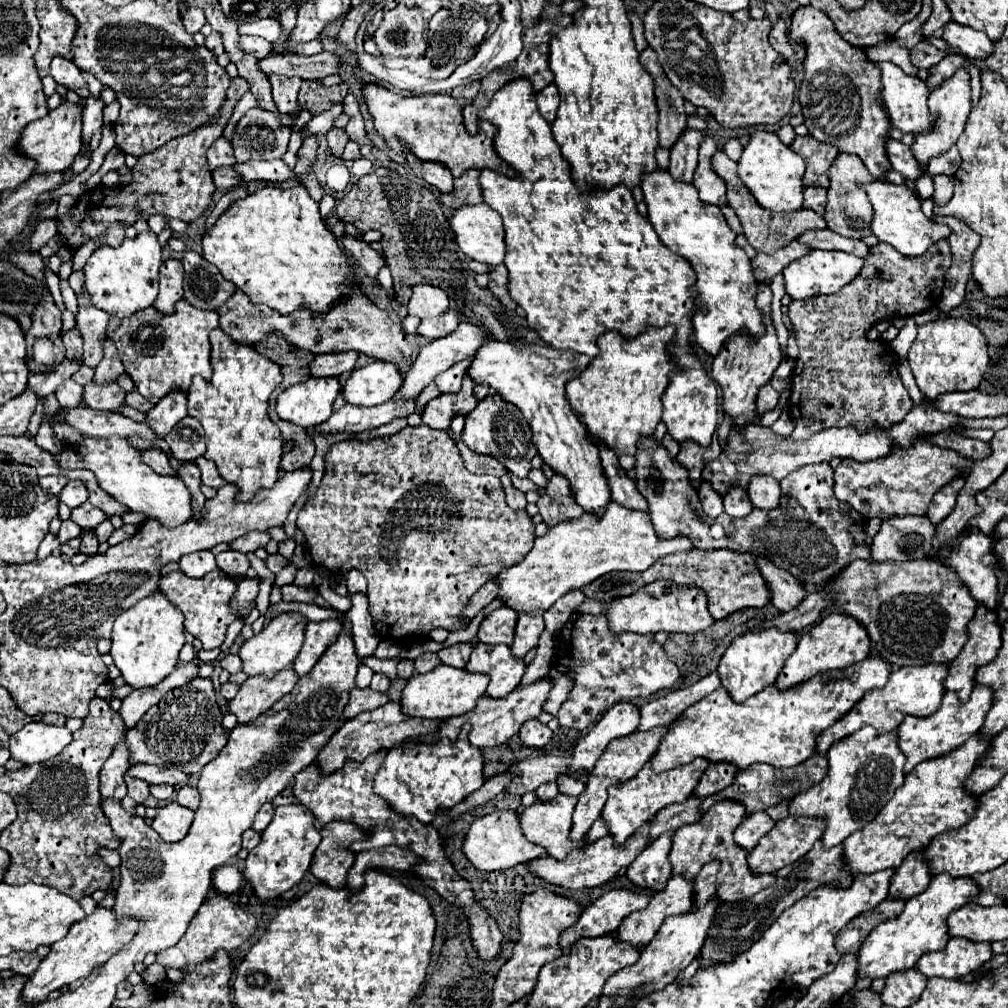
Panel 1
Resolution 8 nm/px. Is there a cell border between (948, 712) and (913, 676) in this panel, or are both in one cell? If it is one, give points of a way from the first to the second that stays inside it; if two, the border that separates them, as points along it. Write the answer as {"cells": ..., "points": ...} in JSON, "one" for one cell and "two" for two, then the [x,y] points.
{"cells":"two","points":[[896,731],[906,716],[927,717],[927,715],[935,713],[941,707],[946,691]]}

